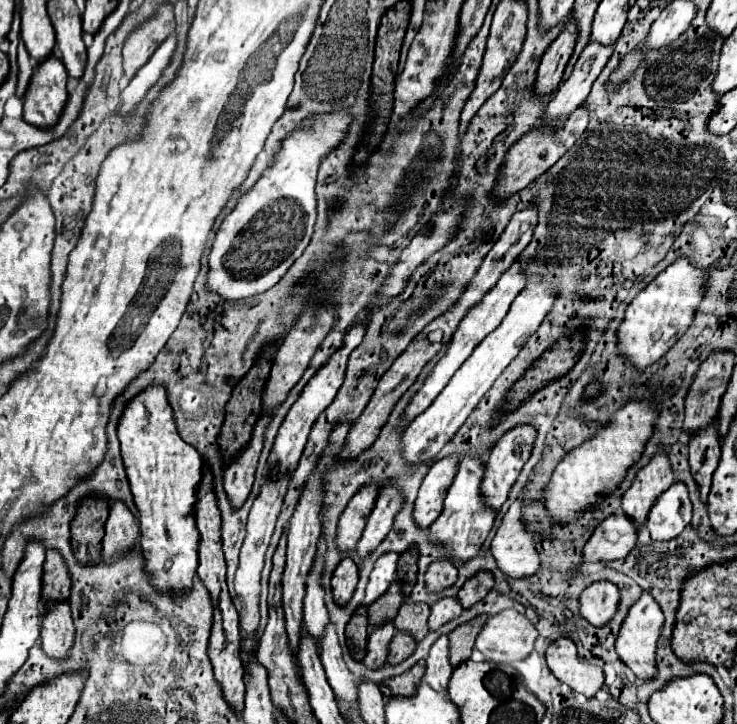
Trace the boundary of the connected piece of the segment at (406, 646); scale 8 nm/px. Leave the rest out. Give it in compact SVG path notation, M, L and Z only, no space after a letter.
M397 631L391 645L389 645L389 657L387 661L389 663L399 663L403 661L405 657L409 657L413 651L415 651L415 645L417 641L411 639L411 635L407 635L405 631Z

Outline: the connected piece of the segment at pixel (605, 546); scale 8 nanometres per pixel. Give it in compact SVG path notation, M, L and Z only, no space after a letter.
M627 515L605 517L583 549L585 561L613 561L623 559L637 545L637 527Z

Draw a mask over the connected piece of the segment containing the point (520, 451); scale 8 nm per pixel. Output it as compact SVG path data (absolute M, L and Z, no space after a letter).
M519 425L507 431L491 449L487 471L481 483L481 491L489 507L501 509L501 505L507 501L509 489L517 481L527 459L531 457L535 435L535 427Z

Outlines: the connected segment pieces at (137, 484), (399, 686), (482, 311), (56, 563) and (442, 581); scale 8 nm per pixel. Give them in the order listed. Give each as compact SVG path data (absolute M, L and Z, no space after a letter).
M147 387L131 401L127 401L123 415L119 417L117 437L121 441L121 455L127 469L127 479L131 483L131 491L135 497L135 505L141 513L141 547L147 559L145 569L153 575L151 583L159 591L167 589L187 589L191 587L191 579L197 571L197 543L199 531L195 527L195 491L201 481L203 459L195 447L185 443L175 427L175 417L167 399L167 387Z
M419 659L419 663L415 663L403 675L395 675L395 677L379 683L379 689L385 693L385 697L389 697L389 695L411 695L415 691L415 687L419 685L423 673L425 673L425 661Z
M513 263L513 265L501 275L501 279L497 281L497 285L483 297L483 301L477 303L477 305L465 315L463 323L461 323L459 329L453 333L453 339L451 339L451 343L449 343L447 353L441 357L441 361L435 365L435 369L433 369L433 371L429 373L429 377L425 379L425 385L415 393L415 397L413 397L411 403L409 403L409 407L405 409L405 413L403 413L403 423L401 423L401 425L409 425L419 413L423 413L423 411L433 403L435 395L439 395L439 391L447 385L447 381L451 379L451 375L461 367L461 363L463 363L463 361L471 355L471 351L479 345L479 339L483 339L483 335L487 335L487 333L491 333L495 327L499 327L499 323L503 321L503 317L505 317L507 311L509 311L509 305L513 303L515 295L517 295L523 287L525 287L525 279L521 277L521 269L519 269L517 263Z
M47 549L47 559L43 565L43 599L45 601L65 601L69 599L71 575L67 563L59 551Z
M451 559L433 561L425 573L425 583L429 591L441 591L453 585L455 579L457 579L457 567L451 563Z

